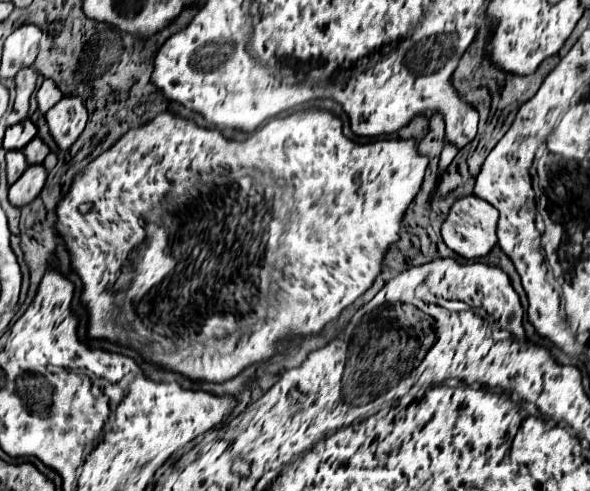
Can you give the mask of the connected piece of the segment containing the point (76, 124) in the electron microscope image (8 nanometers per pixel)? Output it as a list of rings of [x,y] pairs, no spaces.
[[[63,97],[55,107],[45,115],[49,131],[59,145],[59,149],[69,149],[87,123],[87,109],[81,97]]]

